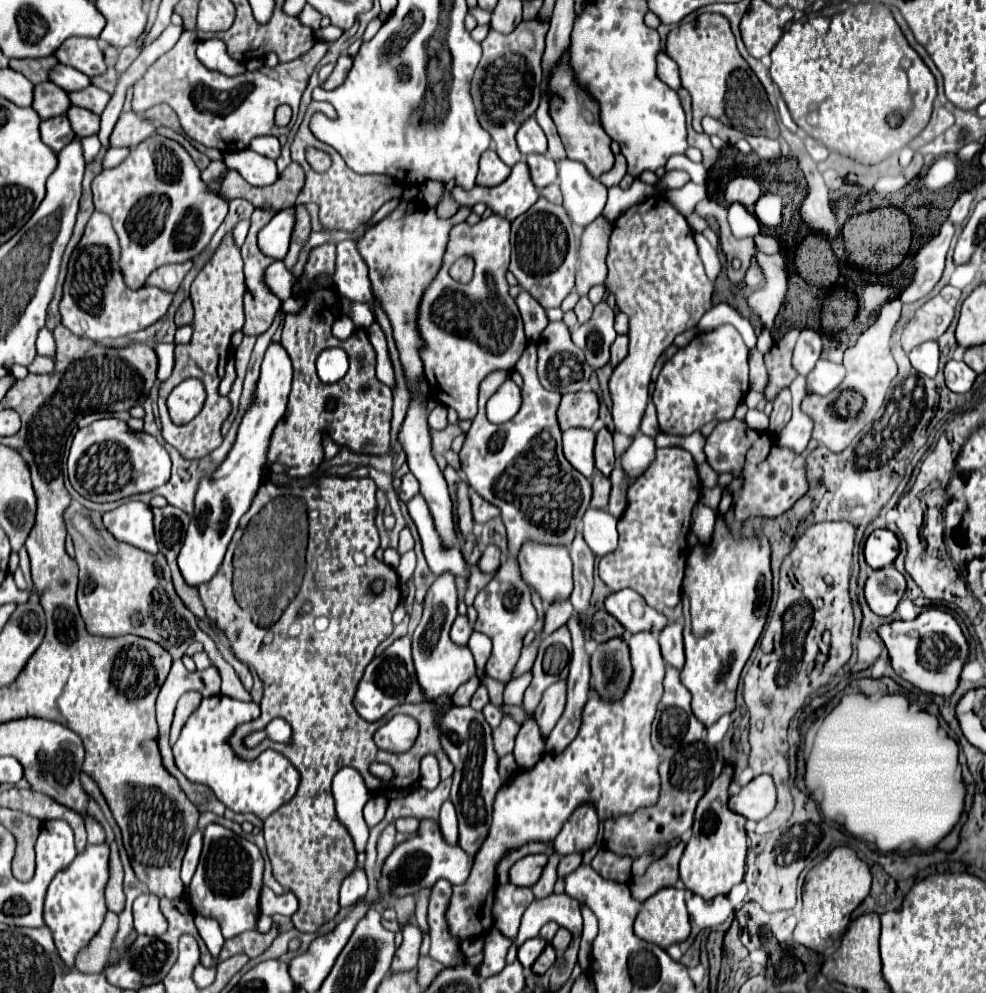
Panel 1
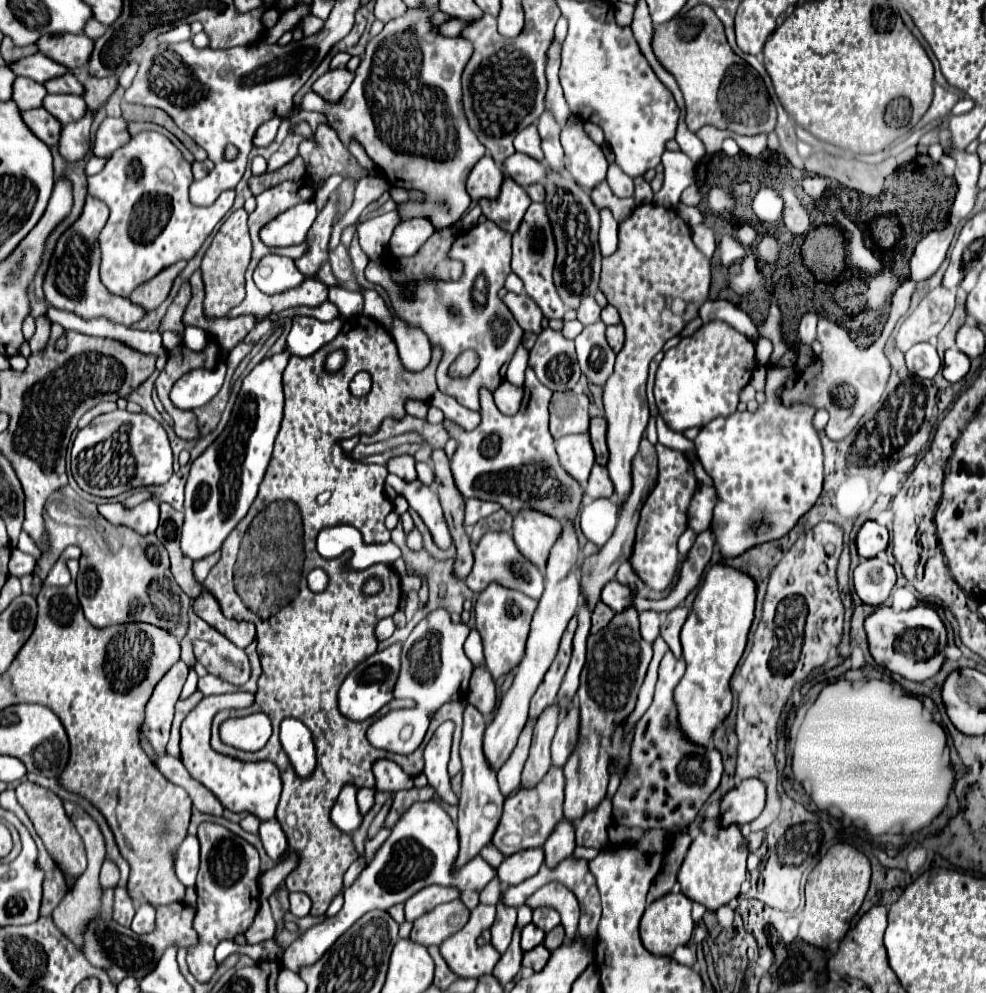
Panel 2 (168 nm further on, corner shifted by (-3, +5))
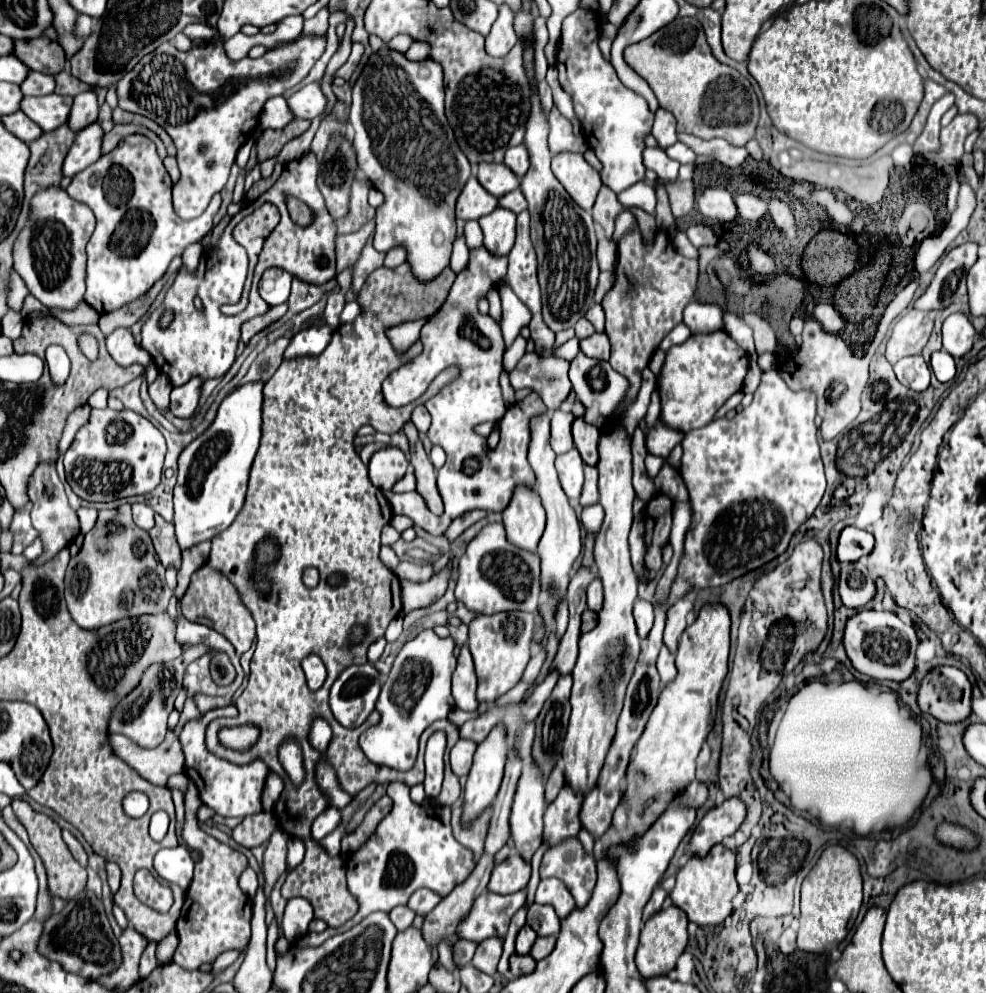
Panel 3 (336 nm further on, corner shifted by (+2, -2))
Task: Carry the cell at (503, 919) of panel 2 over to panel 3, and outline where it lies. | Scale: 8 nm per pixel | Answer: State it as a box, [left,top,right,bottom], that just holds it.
[471,937,503,977]

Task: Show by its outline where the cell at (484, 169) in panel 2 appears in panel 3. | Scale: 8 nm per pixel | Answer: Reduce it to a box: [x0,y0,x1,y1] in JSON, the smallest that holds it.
[457,175,497,221]

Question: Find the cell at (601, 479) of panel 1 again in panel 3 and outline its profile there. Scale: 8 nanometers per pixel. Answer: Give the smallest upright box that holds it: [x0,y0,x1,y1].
[581,465,599,505]

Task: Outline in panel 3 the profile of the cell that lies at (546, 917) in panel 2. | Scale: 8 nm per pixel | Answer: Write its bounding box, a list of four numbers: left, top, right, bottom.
[527,903,559,935]

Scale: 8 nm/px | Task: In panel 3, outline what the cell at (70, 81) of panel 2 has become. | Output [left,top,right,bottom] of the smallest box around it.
[19,71,55,95]

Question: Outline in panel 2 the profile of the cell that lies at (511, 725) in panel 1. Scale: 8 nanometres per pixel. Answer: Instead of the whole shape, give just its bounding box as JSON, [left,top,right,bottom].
[484,522,580,770]

